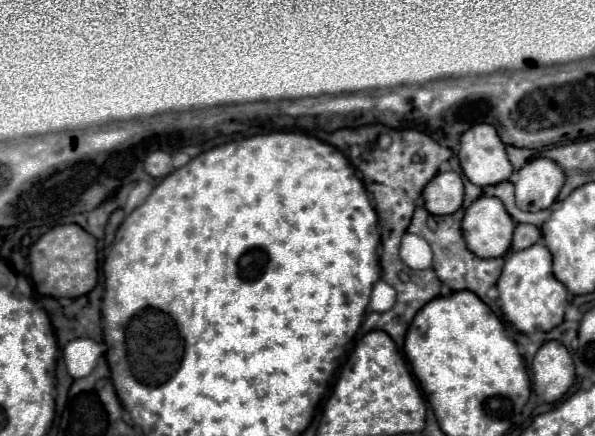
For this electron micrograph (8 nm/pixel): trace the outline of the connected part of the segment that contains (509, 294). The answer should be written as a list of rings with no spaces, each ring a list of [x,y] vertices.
[[[534,244],[524,252],[510,252],[496,286],[506,320],[514,324],[520,332],[548,332],[562,322],[568,304],[568,292],[564,284],[560,284],[552,274],[552,254],[546,246]]]

